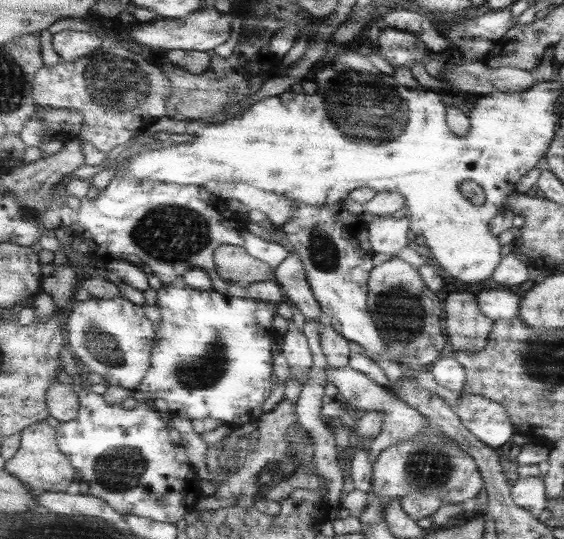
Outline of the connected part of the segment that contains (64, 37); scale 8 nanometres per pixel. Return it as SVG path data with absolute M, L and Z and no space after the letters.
M77 30L59 31L53 35L51 41L59 58L67 62L79 60L105 43L95 33Z

